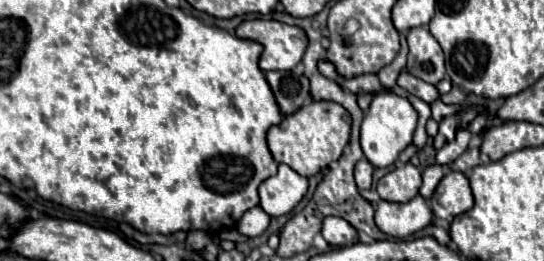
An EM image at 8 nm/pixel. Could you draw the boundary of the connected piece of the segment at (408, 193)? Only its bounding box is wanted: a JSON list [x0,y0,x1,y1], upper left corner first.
[377,163,421,203]

